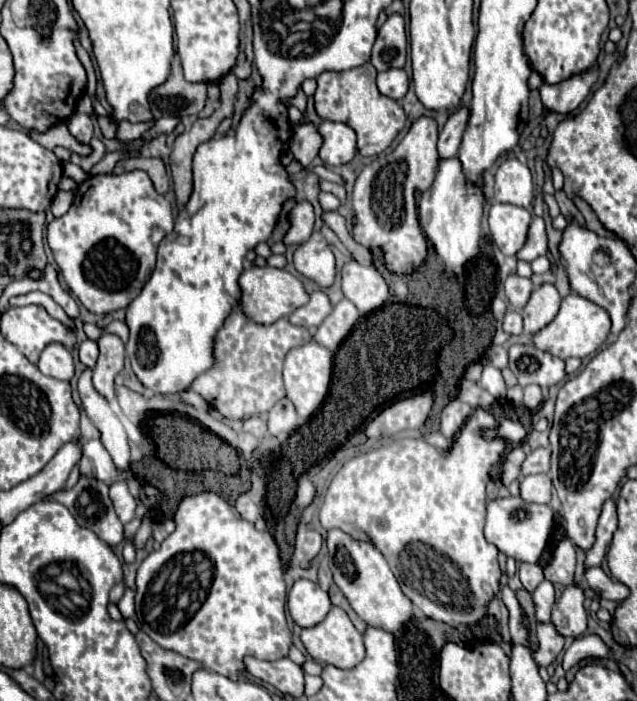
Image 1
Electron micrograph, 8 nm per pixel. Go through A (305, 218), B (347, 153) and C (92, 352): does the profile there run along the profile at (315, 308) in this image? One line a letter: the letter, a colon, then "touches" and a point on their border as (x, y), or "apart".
A: apart
B: apart
C: apart

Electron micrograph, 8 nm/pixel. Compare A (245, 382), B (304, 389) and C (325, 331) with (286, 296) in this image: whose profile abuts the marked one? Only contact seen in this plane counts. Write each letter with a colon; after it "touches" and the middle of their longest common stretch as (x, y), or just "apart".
A: touches (257, 322)
B: apart
C: apart

